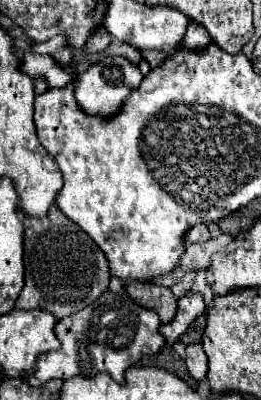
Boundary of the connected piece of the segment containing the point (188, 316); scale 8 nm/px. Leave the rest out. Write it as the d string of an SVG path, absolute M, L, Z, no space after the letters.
M186 291L178 299L178 311L176 311L176 317L172 319L172 323L164 323L160 327L160 333L166 337L168 345L172 345L190 327L190 323L204 313L204 309L206 309L204 297L196 291Z

